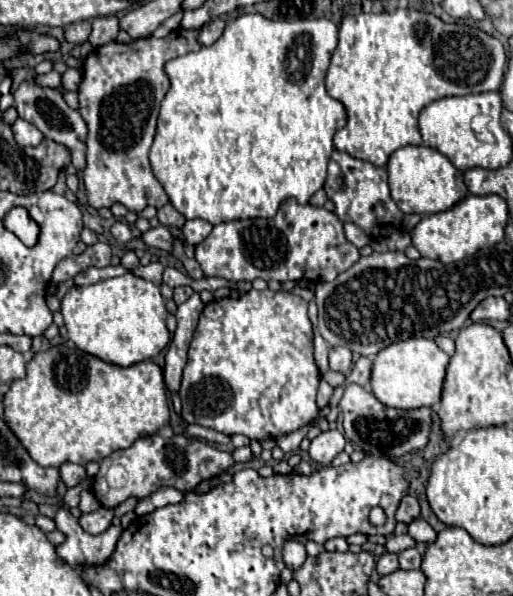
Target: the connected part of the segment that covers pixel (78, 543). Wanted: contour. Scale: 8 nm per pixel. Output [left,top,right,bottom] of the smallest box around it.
[54,507,122,567]

